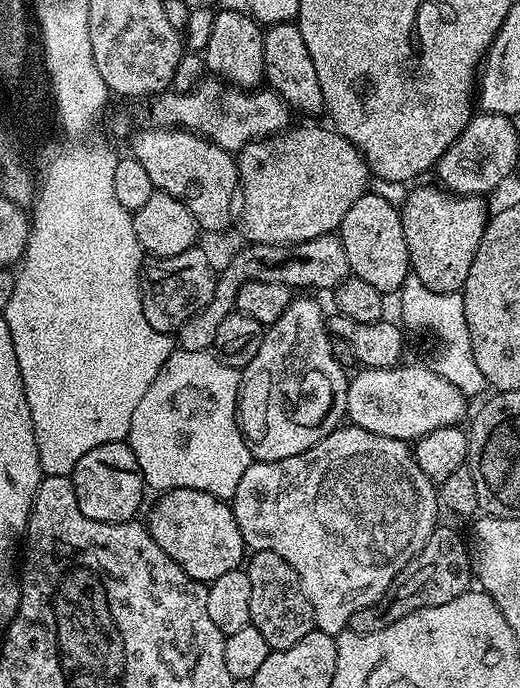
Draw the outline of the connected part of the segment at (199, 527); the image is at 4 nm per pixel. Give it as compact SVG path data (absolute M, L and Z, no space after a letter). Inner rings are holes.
M175 488L157 500L160 501L146 519L148 533L166 554L170 554L170 558L174 558L174 562L178 562L178 566L182 566L182 570L186 570L186 574L190 574L190 578L211 582L245 563L242 530L238 530L229 501L189 488Z

